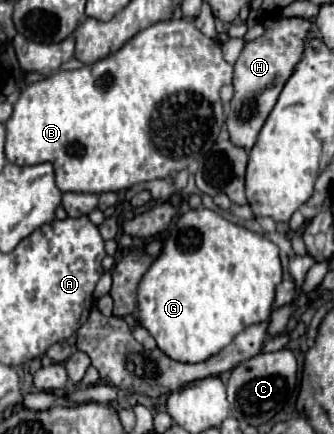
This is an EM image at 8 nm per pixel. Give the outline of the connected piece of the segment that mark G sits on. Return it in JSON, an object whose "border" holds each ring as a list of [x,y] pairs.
{"border":[[[189,210],[169,226],[159,258],[141,278],[135,318],[169,358],[177,362],[203,362],[225,348],[225,344],[229,344],[251,322],[269,318],[275,286],[281,282],[281,274],[279,248],[269,238],[233,224],[213,210]]]}

